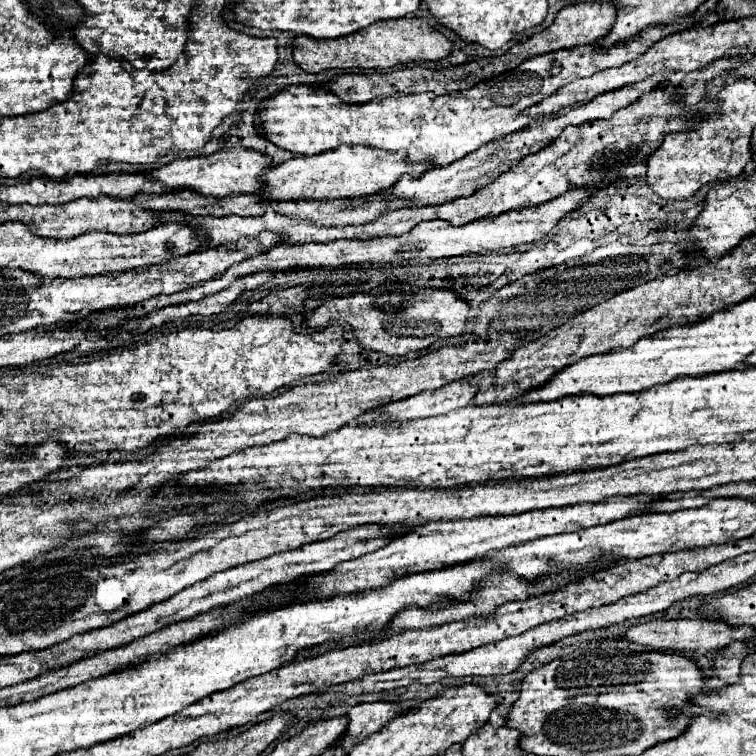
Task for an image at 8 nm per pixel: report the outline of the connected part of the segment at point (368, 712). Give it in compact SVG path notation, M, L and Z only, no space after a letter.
M368 702L368 704L352 706L348 712L348 726L344 732L346 736L340 736L340 740L334 746L350 752L356 744L364 742L368 736L378 732L384 724L388 724L400 712L402 712L400 708L388 702Z

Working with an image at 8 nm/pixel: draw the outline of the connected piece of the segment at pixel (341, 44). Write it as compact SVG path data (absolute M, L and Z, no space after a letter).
M400 18L372 24L360 32L332 38L316 40L306 35L294 38L294 60L304 72L322 72L328 68L376 68L386 70L398 64L422 62L422 60L442 60L454 50L454 42L448 40L440 30L432 28L424 18Z

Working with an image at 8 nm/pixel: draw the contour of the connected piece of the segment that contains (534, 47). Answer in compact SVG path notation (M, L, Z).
M586 2L586 4L566 6L556 14L556 20L552 22L552 26L548 26L540 34L530 36L530 40L526 40L524 44L510 48L508 50L508 64L504 64L504 68L514 70L518 64L522 64L524 60L528 60L532 56L538 56L538 54L564 50L564 48L572 48L572 46L580 46L580 44L594 44L612 28L614 18L616 18L616 8L612 2L594 2L594 4Z

